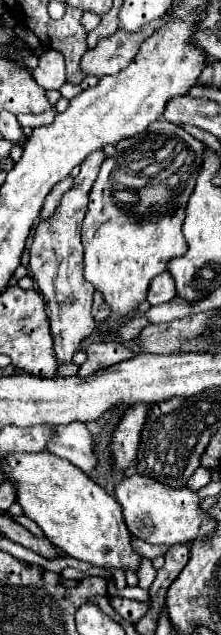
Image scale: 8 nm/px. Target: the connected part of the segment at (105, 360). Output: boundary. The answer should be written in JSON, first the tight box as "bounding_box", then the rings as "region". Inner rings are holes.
{"bounding_box":[81,342,135,376],"region":[[[93,342],[87,348],[87,362],[81,366],[81,376],[91,376],[99,368],[109,368],[121,360],[133,358],[135,352],[121,342]]]}

